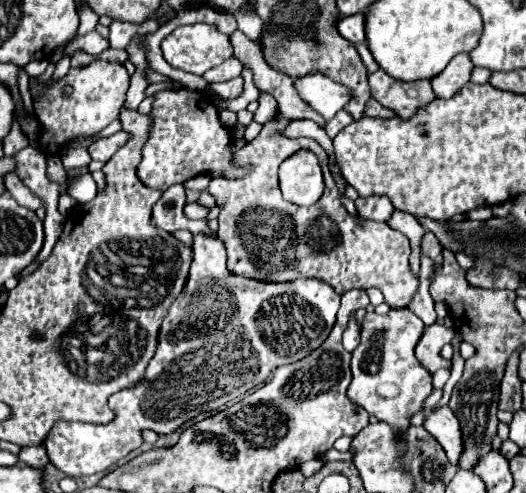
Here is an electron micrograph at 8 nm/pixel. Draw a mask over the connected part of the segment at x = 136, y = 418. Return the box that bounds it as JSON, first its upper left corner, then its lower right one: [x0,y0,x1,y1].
[46,235,340,477]

